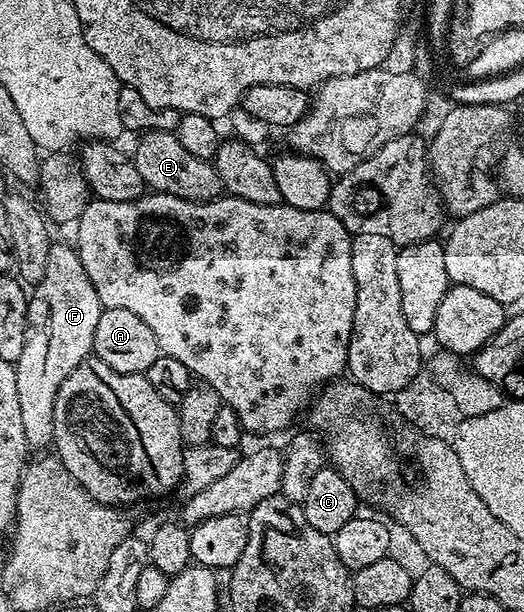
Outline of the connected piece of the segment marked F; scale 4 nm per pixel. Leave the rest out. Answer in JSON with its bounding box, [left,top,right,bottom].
[16,244,101,451]

